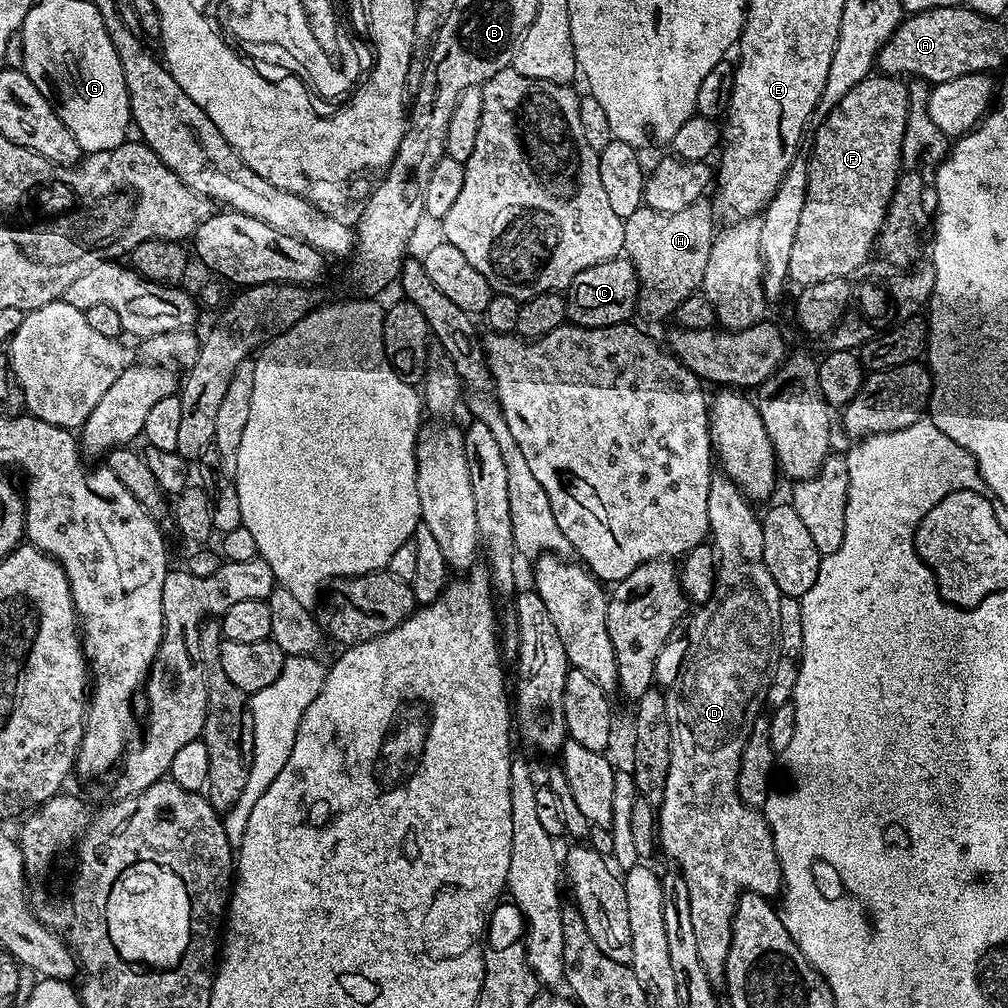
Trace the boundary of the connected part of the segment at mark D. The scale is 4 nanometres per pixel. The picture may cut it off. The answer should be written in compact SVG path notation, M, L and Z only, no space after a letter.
M723 474L713 475L710 482L710 498L706 502L708 511L708 536L710 543L716 553L716 586L714 595L707 602L699 605L691 613L688 623L688 649L686 650L685 660L678 670L678 676L672 685L664 692L666 702L666 718L670 722L670 774L666 774L666 790L662 802L658 805L658 844L670 859L673 860L681 878L686 882L686 894L690 894L690 919L694 926L694 935L698 937L698 958L702 958L702 966L706 974L712 979L713 985L720 986L724 981L724 967L730 954L730 942L732 941L732 919L736 913L736 904L740 901L741 895L745 892L753 892L759 896L769 898L779 897L782 892L782 873L778 854L774 850L774 838L772 837L772 827L764 819L764 813L760 810L753 810L748 805L743 804L740 795L736 792L736 779L740 769L740 759L742 750L746 746L748 736L752 733L753 724L757 723L760 712L760 703L763 705L766 700L766 690L772 681L772 665L776 662L778 655L778 641L780 639L780 591L770 578L770 570L766 570L766 562L762 558L762 520L754 509L753 501L740 493L740 487L731 480L729 476Z

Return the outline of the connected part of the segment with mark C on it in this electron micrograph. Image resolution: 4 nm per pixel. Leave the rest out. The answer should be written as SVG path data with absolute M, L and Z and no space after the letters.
M626 258L607 260L590 270L582 270L578 278L566 289L568 320L579 328L605 328L623 324L633 319L637 311L636 299L640 293L640 283L634 266Z

